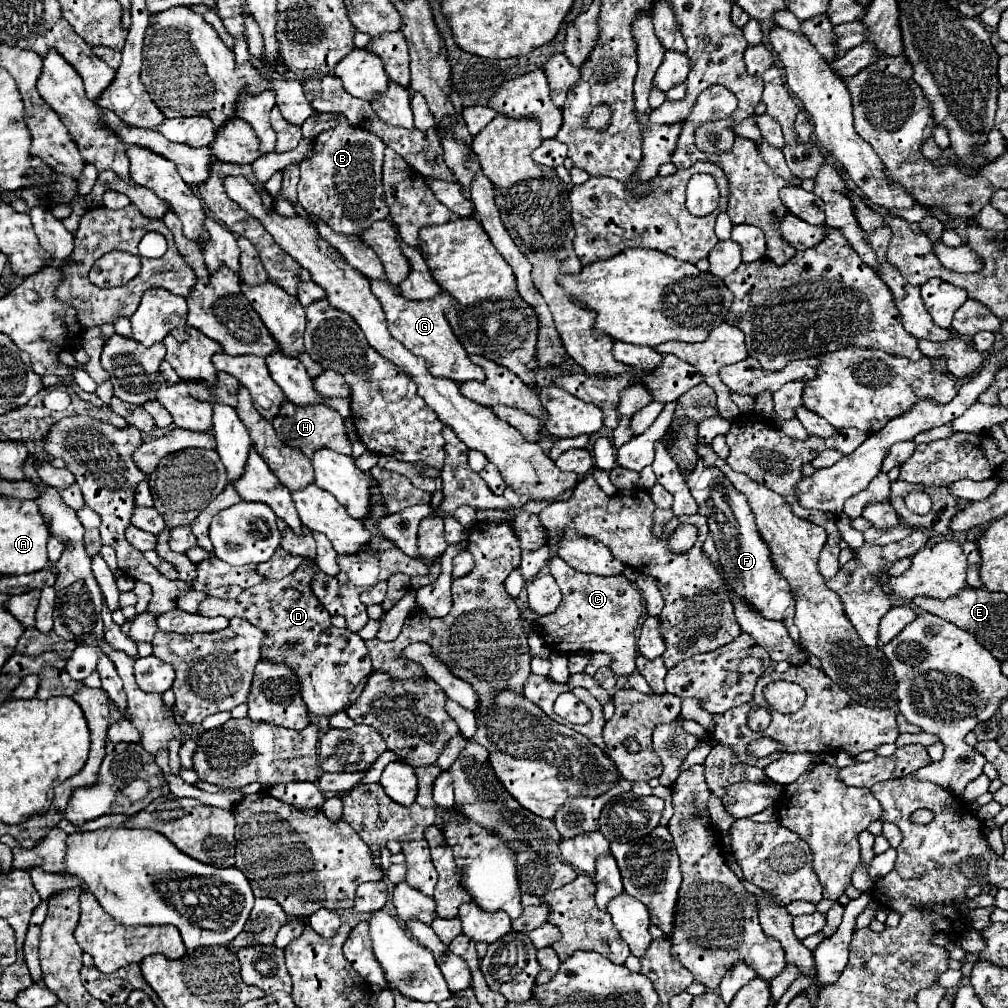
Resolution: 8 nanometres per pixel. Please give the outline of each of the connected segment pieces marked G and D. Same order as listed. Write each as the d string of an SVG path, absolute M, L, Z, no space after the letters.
M370 281L370 287L386 313L388 331L392 333L392 337L398 339L414 355L424 357L428 371L434 377L446 377L456 383L470 379L484 381L484 371L468 359L468 353L452 333L450 323L444 315L446 309L454 307L454 297L450 297L448 293L440 293L440 297L434 297L430 301L410 301L402 297L402 291L396 285L390 285L388 281Z
M304 561L290 577L280 581L262 581L238 595L238 599L226 601L216 597L206 597L198 605L198 615L216 617L224 615L244 617L258 629L266 633L262 641L262 657L274 663L290 665L294 673L298 673L302 701L314 715L332 717L342 711L348 703L354 687L372 673L372 663L364 641L346 629L336 629L330 623L330 613L322 609L322 603L314 597L310 589L310 581L314 579L314 571L310 561Z

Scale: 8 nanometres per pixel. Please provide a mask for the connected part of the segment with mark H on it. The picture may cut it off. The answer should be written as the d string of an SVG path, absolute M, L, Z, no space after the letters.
M290 401L282 403L282 409L278 413L278 417L272 421L276 435L282 443L300 449L308 459L312 457L312 453L316 453L322 447L328 447L332 451L344 453L344 455L352 455L352 443L346 437L346 429L344 429L344 419L340 419L340 413L326 407L326 405L308 405L308 407L298 407L292 405Z

